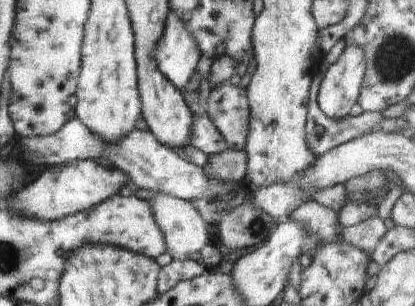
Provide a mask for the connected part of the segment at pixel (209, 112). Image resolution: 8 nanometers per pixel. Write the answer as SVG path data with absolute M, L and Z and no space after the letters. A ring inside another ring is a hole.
M231 83L213 87L209 97L201 101L195 92L183 92L186 105L193 114L207 115L222 134L227 149L244 150L249 134L249 113L246 88Z

